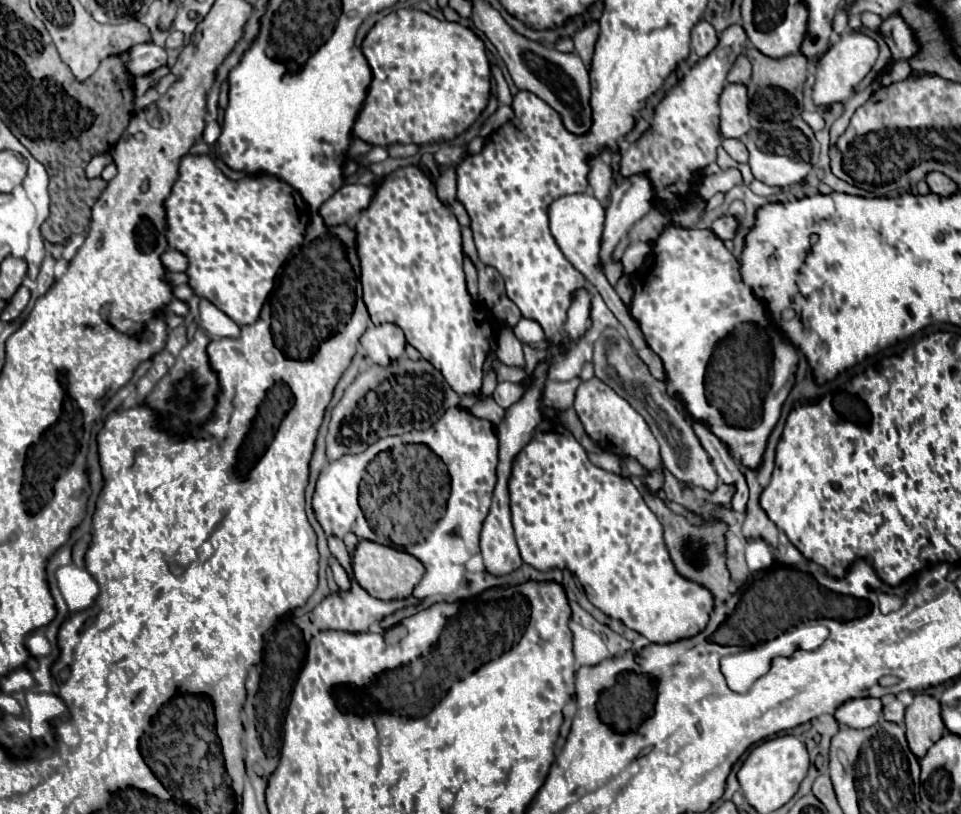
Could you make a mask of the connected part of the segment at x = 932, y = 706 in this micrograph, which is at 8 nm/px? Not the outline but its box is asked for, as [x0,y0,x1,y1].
[905,694,945,758]

